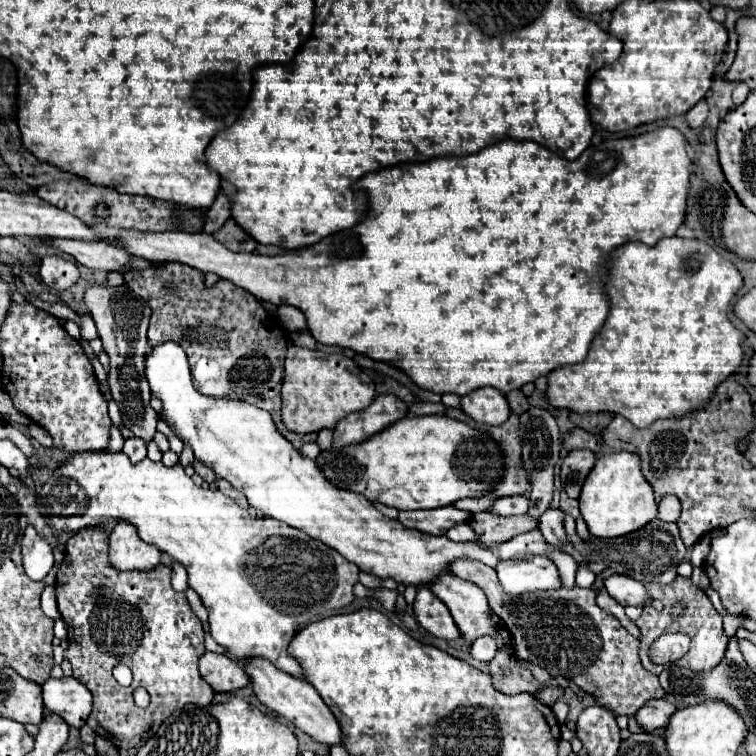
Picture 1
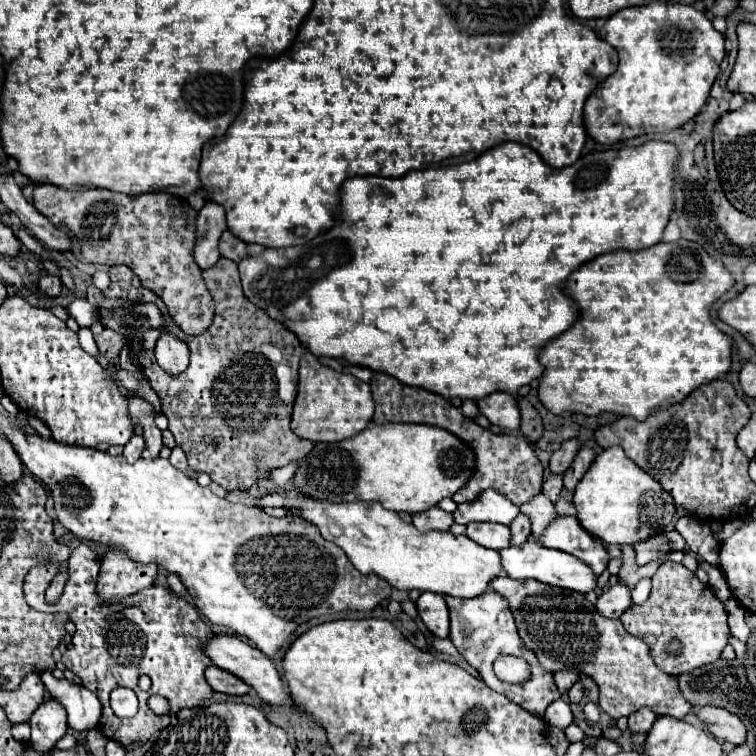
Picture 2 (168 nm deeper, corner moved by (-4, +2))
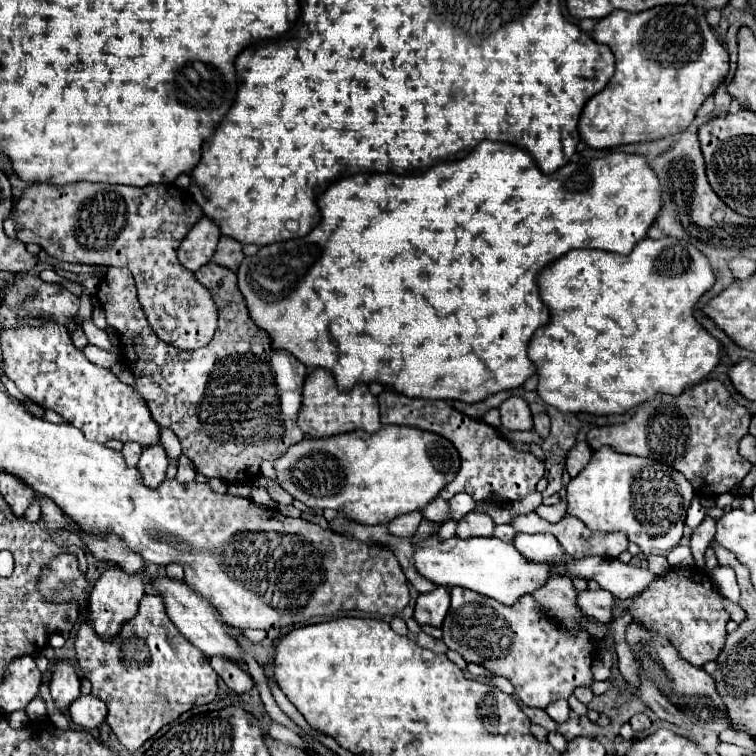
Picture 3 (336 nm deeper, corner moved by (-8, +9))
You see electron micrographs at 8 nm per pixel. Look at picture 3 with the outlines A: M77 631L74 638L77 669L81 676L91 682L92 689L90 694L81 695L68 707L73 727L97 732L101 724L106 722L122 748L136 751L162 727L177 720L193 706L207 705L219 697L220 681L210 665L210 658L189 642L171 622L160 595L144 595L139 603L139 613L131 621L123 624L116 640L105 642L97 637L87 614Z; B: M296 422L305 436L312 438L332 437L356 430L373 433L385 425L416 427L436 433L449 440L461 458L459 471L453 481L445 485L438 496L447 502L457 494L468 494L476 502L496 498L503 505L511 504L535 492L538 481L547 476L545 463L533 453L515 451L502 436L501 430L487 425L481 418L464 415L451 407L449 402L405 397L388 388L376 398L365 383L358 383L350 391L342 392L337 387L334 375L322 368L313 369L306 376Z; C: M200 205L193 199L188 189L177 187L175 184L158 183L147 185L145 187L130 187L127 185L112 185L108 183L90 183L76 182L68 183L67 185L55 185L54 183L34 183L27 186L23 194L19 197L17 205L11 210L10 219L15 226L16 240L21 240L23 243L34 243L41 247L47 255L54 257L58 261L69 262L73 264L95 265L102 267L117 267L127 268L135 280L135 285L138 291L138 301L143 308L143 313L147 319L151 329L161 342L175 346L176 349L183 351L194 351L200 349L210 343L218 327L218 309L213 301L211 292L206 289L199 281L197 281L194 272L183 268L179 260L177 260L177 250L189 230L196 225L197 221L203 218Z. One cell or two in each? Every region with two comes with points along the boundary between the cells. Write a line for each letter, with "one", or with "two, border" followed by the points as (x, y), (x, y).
A: two, border (90, 694), (96, 696), (106, 707), (106, 721)
B: two, border (378, 398), (379, 422), (382, 425)
C: one

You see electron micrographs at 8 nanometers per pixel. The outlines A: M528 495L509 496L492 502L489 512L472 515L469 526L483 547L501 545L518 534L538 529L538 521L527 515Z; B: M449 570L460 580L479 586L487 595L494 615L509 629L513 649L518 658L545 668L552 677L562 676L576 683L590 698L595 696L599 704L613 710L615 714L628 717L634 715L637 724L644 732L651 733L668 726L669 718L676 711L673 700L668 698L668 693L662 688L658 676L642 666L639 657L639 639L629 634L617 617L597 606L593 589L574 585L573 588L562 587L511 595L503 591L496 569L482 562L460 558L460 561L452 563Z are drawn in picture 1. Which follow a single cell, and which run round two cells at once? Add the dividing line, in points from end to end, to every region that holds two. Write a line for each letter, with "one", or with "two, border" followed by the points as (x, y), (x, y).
A: two, border (489, 512), (504, 516), (526, 514)
B: two, border (667, 698), (649, 699), (634, 715)

